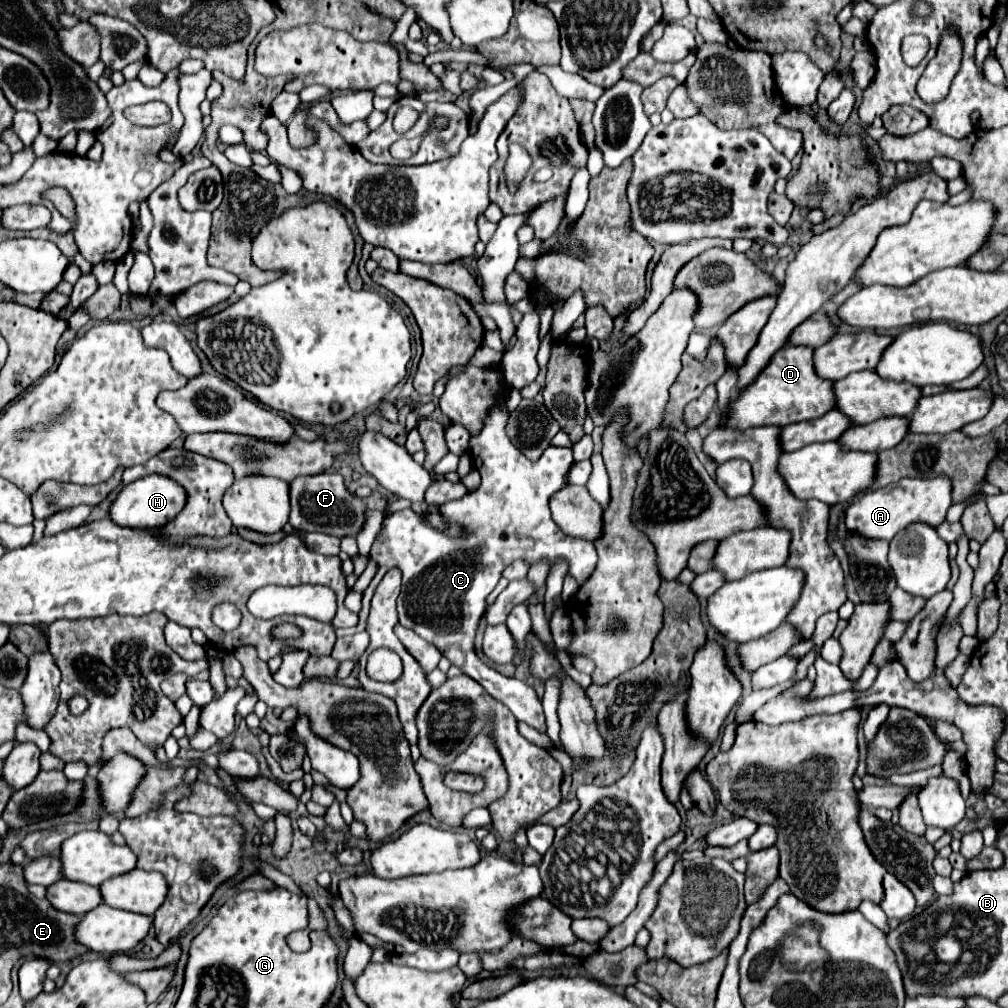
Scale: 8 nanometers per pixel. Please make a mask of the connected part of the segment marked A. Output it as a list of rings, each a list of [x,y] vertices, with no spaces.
[[[940,474],[936,478],[905,478],[902,482],[878,488],[866,496],[854,500],[844,514],[846,528],[868,538],[892,540],[910,522],[926,522],[934,528],[946,520],[946,512],[952,506],[952,482]]]

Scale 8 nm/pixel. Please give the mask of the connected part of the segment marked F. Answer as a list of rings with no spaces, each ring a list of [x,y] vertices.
[[[322,472],[314,476],[298,476],[296,480],[290,482],[290,502],[292,502],[290,524],[296,530],[324,532],[336,538],[344,538],[356,536],[364,526],[366,504],[346,488],[344,478],[340,474]]]

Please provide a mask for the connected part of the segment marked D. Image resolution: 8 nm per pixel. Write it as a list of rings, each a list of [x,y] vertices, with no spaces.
[[[786,346],[776,352],[764,372],[760,372],[760,376],[732,402],[726,424],[740,430],[759,426],[782,428],[786,424],[820,418],[832,408],[836,408],[836,398],[832,396],[832,382],[816,376],[812,356],[814,348],[808,346]]]

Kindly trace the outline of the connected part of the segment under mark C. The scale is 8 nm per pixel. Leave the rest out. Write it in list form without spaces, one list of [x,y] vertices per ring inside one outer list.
[[[500,402],[492,408],[492,412],[486,418],[486,426],[482,428],[482,432],[478,436],[470,438],[470,454],[474,460],[476,470],[482,476],[482,484],[478,490],[468,492],[464,498],[460,500],[452,500],[440,506],[444,520],[452,520],[452,524],[460,524],[464,528],[468,528],[468,532],[462,538],[454,538],[448,536],[436,528],[432,528],[430,524],[424,524],[424,520],[420,520],[420,516],[416,516],[416,512],[412,510],[402,510],[402,512],[394,512],[386,522],[384,522],[384,542],[374,542],[370,556],[378,562],[378,574],[375,574],[372,582],[364,591],[362,608],[359,612],[358,624],[348,633],[355,634],[366,629],[366,621],[370,611],[371,600],[378,584],[388,570],[392,568],[400,568],[402,570],[402,594],[398,598],[398,614],[400,614],[400,624],[414,630],[418,636],[422,636],[424,640],[436,644],[440,648],[440,652],[454,664],[458,666],[464,674],[468,674],[470,678],[474,678],[476,682],[480,682],[484,686],[484,690],[500,700],[502,704],[506,704],[510,708],[510,712],[530,724],[532,728],[546,732],[546,718],[544,718],[544,710],[542,710],[542,702],[536,696],[536,692],[522,680],[516,678],[508,678],[500,672],[496,672],[494,668],[488,668],[486,662],[482,662],[474,650],[474,636],[476,636],[476,628],[478,622],[486,610],[486,596],[496,588],[504,568],[516,560],[528,560],[530,564],[540,560],[540,558],[548,558],[550,564],[564,556],[570,562],[570,576],[574,576],[578,580],[578,584],[582,586],[588,576],[594,572],[596,568],[596,550],[594,544],[590,540],[584,538],[574,538],[568,536],[560,530],[560,526],[552,520],[550,516],[550,506],[548,500],[554,492],[558,492],[560,488],[568,486],[568,472],[574,464],[572,458],[572,450],[570,448],[560,448],[560,446],[550,446],[548,450],[544,450],[542,458],[536,462],[530,462],[506,436],[506,424],[508,424],[508,412],[506,412],[506,404]]]

